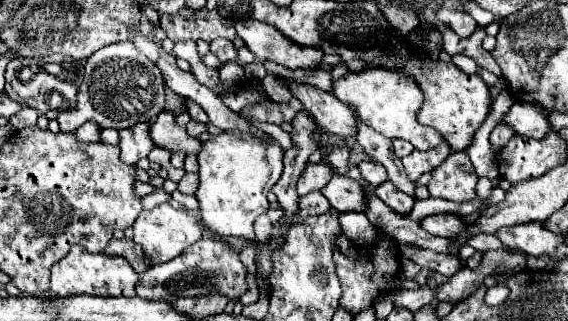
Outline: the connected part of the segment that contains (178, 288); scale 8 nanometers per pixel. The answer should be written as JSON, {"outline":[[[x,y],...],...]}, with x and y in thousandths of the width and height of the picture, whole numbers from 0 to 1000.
{"outline":[[[356,741],[342,766],[327,773],[313,804],[257,841],[243,885],[239,916],[257,935],[303,935],[320,922],[356,916],[398,916],[408,941],[419,941],[433,910],[433,829],[423,816],[423,791],[387,741]]]}

